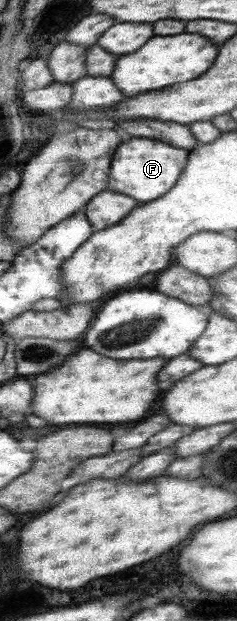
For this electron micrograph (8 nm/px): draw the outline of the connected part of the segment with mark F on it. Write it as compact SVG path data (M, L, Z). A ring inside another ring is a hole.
M133 137L119 145L119 151L115 151L115 157L111 161L111 191L123 191L123 195L130 195L141 204L149 203L163 197L179 179L185 163L187 163L185 149L171 147L167 143L153 139L139 139Z

